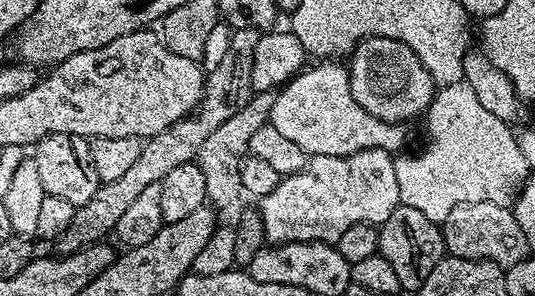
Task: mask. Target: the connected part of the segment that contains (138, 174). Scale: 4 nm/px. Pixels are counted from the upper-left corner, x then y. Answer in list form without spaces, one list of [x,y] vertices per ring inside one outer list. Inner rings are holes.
[[[237,29],[232,32],[229,55],[224,55],[220,65],[206,74],[203,97],[199,100],[197,112],[173,123],[173,127],[165,127],[165,131],[146,138],[141,147],[141,155],[129,166],[129,171],[125,171],[121,179],[102,182],[93,199],[76,208],[73,223],[69,223],[69,227],[65,227],[65,231],[61,231],[61,235],[53,242],[56,254],[75,253],[102,242],[106,233],[107,236],[114,234],[117,219],[121,219],[121,214],[137,199],[137,195],[141,195],[141,191],[145,191],[145,187],[158,185],[161,179],[165,179],[165,175],[169,175],[169,171],[181,167],[181,163],[189,163],[198,158],[205,139],[209,139],[209,135],[213,135],[213,131],[217,131],[217,127],[221,127],[229,115],[237,115],[237,111],[249,103],[253,95],[253,53],[257,51],[259,36],[261,33],[258,29]]]

